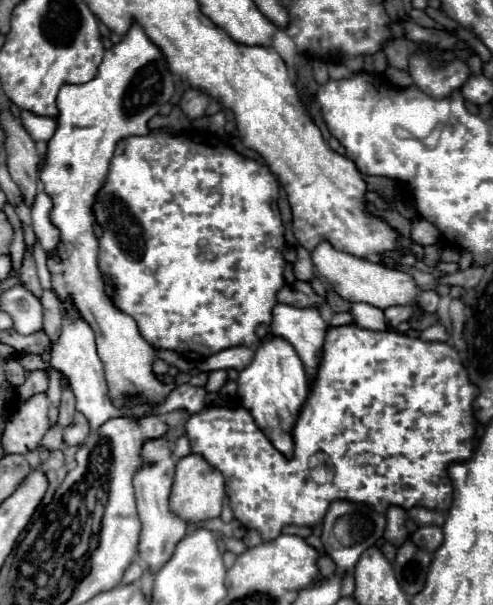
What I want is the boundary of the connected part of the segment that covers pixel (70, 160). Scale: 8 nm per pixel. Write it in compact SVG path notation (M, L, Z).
M133 22L129 32L121 38L121 42L113 44L109 50L105 50L103 62L99 66L97 76L91 82L85 84L67 84L59 90L57 94L57 106L59 106L59 116L57 116L57 130L53 138L47 142L47 156L41 166L39 178L45 186L45 192L53 200L51 208L51 224L59 230L59 250L55 252L55 258L47 256L47 268L51 272L51 284L53 292L57 298L67 298L71 294L71 302L75 302L75 310L87 318L87 324L95 332L95 342L97 342L97 354L105 366L105 378L109 386L111 400L117 408L127 408L135 404L161 404L170 392L176 387L175 383L163 384L157 380L153 374L153 362L157 360L157 352L151 344L143 340L143 336L137 330L135 320L129 314L123 314L117 306L113 306L113 300L105 292L105 280L99 272L97 266L97 238L93 234L93 200L97 190L103 186L107 172L109 172L109 160L113 156L115 144L121 138L127 136L139 136L147 134L147 122L153 118L159 108L169 102L169 98L175 92L175 82L173 74L167 66L167 60L163 52L147 38L143 28Z

